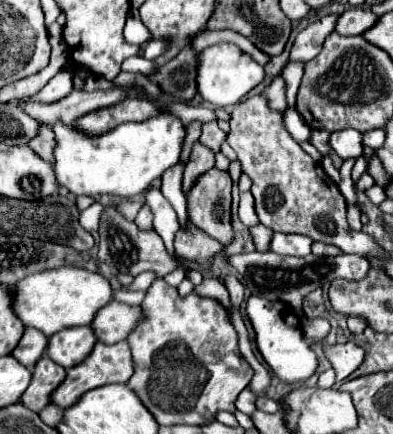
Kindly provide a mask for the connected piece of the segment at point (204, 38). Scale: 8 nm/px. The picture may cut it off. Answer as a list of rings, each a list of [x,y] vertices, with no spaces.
[[[202,29],[202,31],[198,31],[196,35],[192,35],[188,43],[190,43],[190,47],[192,47],[194,51],[202,51],[202,49],[214,45],[214,43],[226,43],[226,41],[236,43],[242,51],[246,51],[248,55],[252,55],[252,59],[258,61],[260,65],[266,65],[266,63],[268,63],[268,57],[262,55],[262,51],[258,51],[246,37],[238,35],[236,31],[212,31],[212,29]]]

